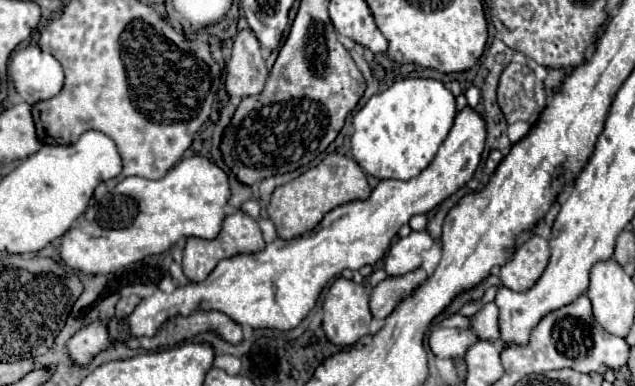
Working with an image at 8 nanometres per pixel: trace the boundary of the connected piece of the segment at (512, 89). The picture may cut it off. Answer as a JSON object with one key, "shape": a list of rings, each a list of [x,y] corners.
{"shape":[[[509,63],[499,81],[497,101],[507,123],[515,123],[541,113],[547,105],[547,93],[533,69],[521,63]]]}

